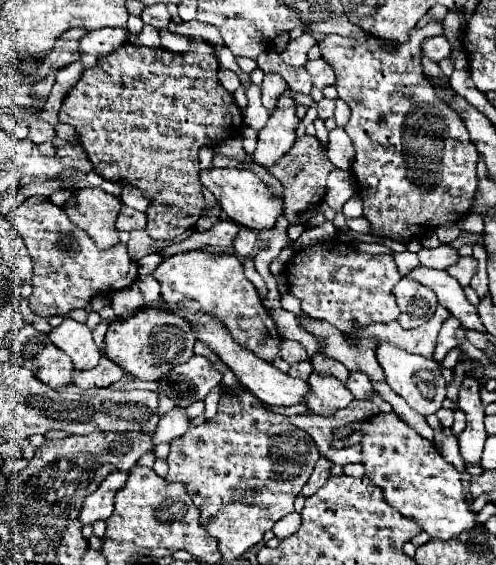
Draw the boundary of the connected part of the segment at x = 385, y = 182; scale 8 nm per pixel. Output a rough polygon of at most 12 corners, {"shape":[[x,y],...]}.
{"shape":[[422,18],[382,52],[328,34],[372,234],[468,214],[478,150],[426,84]]}

